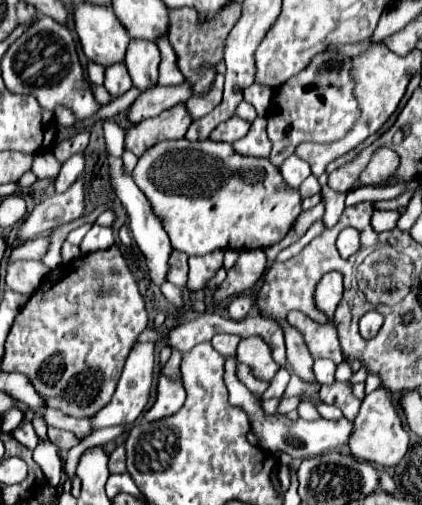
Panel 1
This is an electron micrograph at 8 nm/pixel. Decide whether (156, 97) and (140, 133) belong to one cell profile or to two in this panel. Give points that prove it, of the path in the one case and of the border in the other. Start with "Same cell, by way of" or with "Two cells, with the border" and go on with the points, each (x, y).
Two cells, with the border (133, 125), (146, 119), (154, 118), (177, 104), (185, 103)

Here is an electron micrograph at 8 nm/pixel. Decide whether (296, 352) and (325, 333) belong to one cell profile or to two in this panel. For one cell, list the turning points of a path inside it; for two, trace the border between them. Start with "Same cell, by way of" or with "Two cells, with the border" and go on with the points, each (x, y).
Two cells, with the border (287, 319), (288, 323), (301, 333), (306, 347), (314, 359)

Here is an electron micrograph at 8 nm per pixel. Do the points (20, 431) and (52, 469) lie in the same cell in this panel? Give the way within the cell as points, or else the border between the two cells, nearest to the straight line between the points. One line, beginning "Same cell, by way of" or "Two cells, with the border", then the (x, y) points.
Two cells, with the border (32, 423), (39, 439), (38, 446), (32, 451)

